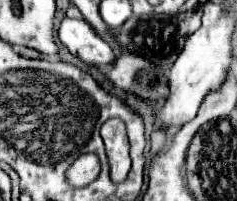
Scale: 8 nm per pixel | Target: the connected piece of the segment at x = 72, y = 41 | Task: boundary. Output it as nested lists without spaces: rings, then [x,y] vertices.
[[[65,17],[59,27],[59,41],[89,65],[111,65],[115,59],[111,45],[103,41],[85,19]]]

